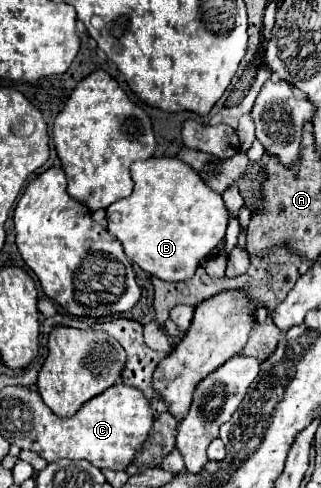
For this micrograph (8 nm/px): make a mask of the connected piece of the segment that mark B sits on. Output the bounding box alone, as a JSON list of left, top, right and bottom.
[107,157,229,281]

